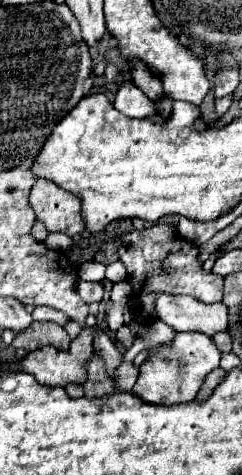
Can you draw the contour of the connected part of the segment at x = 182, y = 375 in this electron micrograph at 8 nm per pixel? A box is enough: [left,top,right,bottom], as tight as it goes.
[132,332,220,406]

